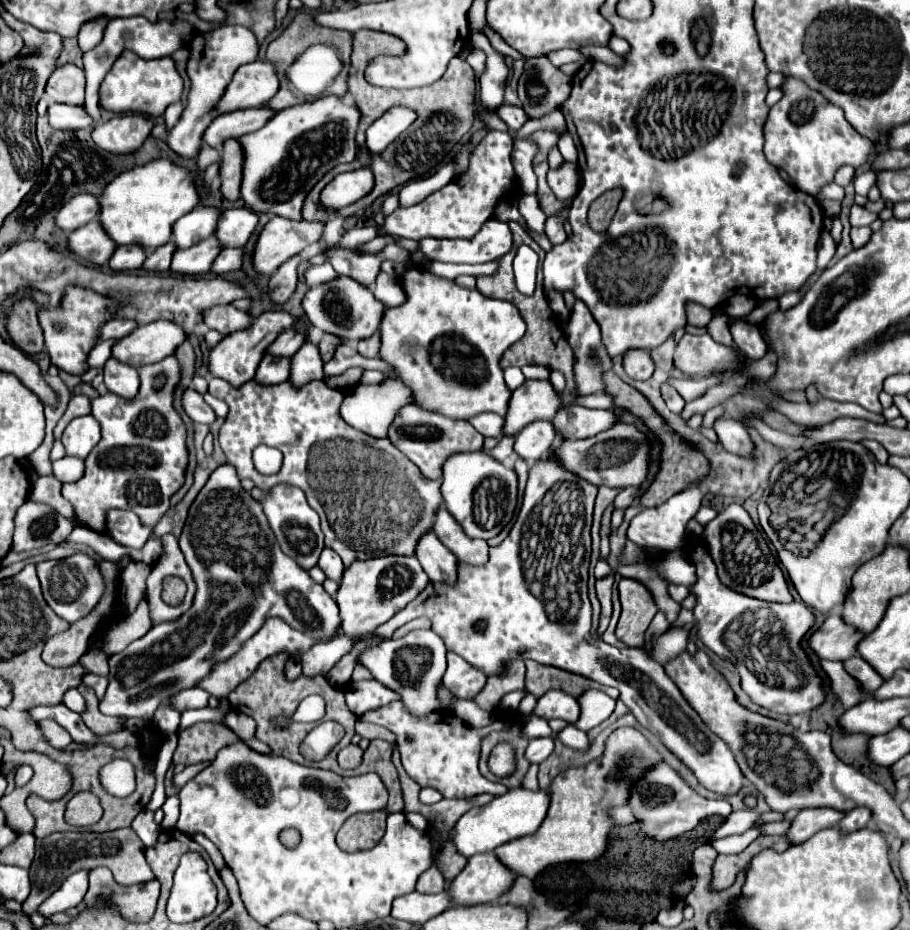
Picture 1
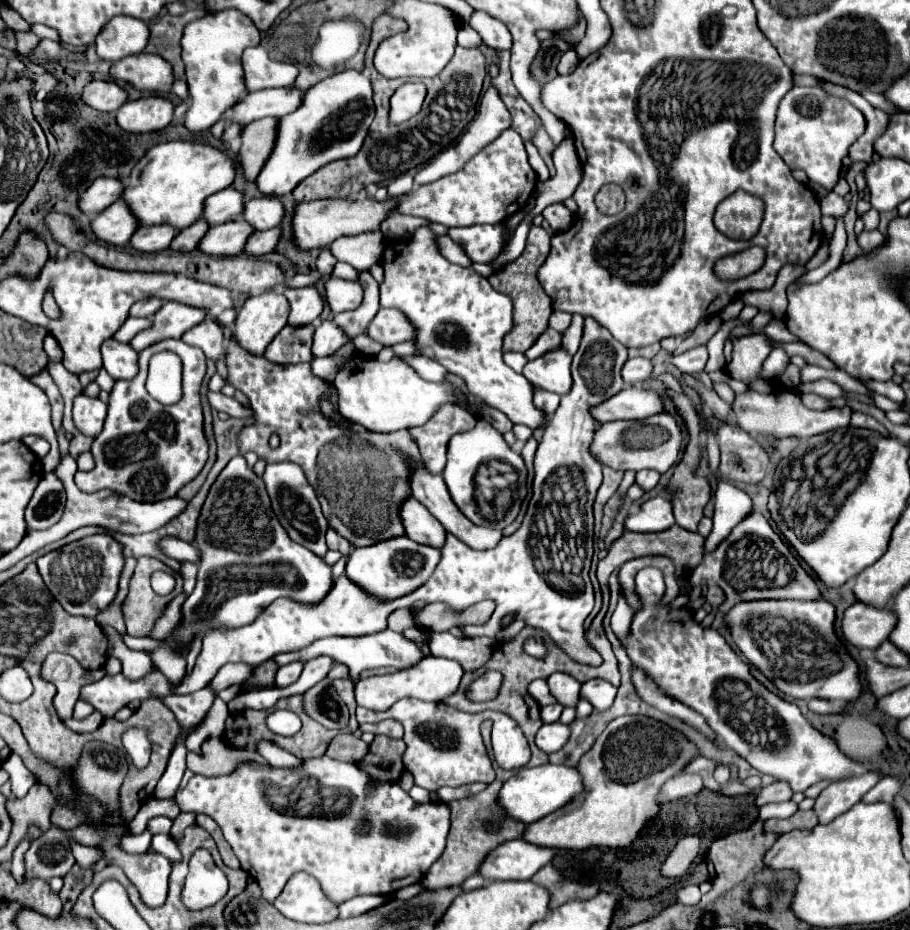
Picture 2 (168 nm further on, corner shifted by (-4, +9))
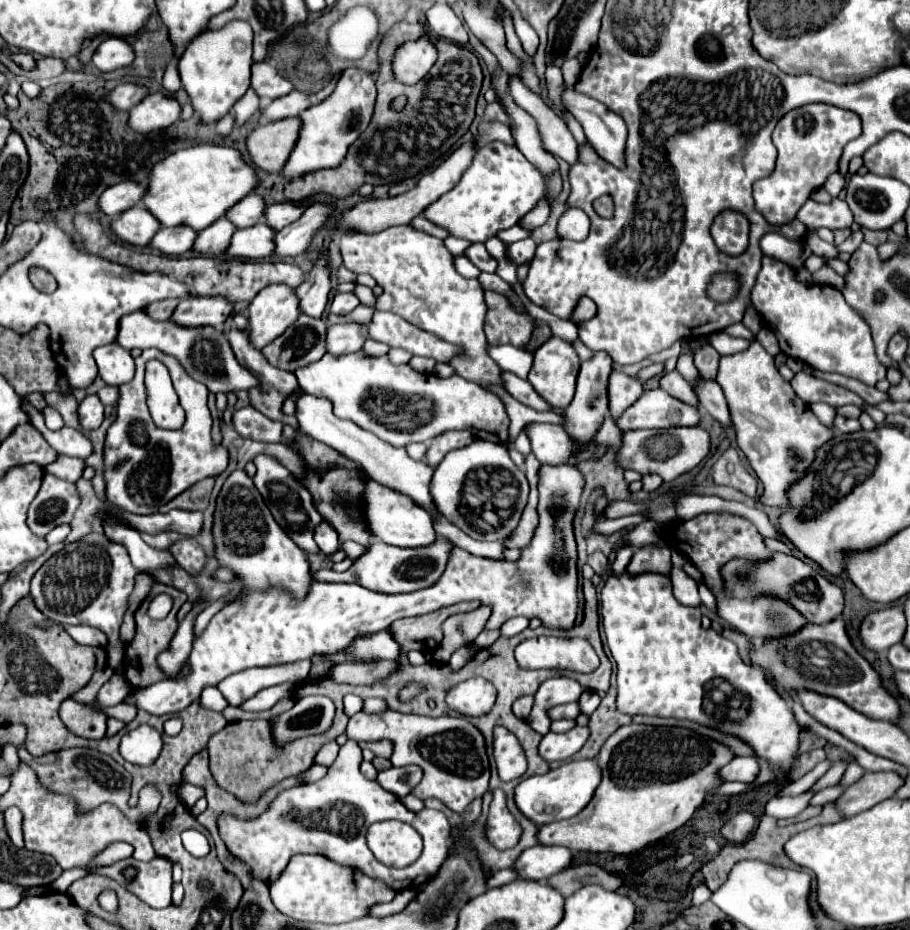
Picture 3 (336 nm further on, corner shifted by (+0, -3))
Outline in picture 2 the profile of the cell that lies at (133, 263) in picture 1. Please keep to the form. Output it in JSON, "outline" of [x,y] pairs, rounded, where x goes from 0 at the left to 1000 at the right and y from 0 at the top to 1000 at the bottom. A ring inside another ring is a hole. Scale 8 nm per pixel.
{"outline":[[[188,241],[162,243],[153,245],[144,256],[144,267],[151,271],[177,271],[184,269],[188,258],[197,252],[197,245],[188,245]]]}

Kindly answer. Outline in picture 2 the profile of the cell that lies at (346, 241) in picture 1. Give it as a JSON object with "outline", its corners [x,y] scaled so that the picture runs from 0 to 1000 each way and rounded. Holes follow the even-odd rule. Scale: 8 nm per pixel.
{"outline":[[[555,140],[526,166],[522,166],[513,174],[513,178],[509,178],[509,183],[496,189],[487,189],[478,194],[478,198],[460,200],[436,222],[434,228],[465,232],[474,239],[482,239],[493,245],[520,241],[548,241],[579,219],[584,206],[588,204],[588,198],[590,187],[581,178],[575,148],[566,140]]]}

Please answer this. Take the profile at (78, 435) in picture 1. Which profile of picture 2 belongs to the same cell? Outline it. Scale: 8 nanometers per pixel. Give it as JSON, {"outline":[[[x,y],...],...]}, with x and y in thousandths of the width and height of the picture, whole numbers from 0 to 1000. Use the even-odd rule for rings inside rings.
{"outline":[[[87,424],[80,432],[80,452],[89,467],[104,471],[115,454],[118,447],[118,434],[109,428],[98,428],[93,424]]]}

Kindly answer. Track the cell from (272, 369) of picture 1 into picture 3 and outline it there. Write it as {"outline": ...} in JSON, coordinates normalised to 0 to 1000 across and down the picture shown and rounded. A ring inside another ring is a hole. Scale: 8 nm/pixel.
{"outline":[[[331,338],[311,361],[302,363],[287,378],[298,394],[324,400],[326,396],[348,389],[357,381],[357,357],[355,344]]]}

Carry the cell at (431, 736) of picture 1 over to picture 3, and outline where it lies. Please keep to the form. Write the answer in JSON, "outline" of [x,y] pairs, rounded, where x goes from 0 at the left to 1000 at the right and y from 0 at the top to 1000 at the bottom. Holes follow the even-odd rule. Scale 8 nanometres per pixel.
{"outline":[[[432,763],[419,770],[405,770],[401,766],[392,766],[384,772],[381,794],[392,798],[427,794],[434,800],[430,813],[430,822],[434,826],[456,822],[465,828],[465,837],[452,854],[464,860],[482,858],[498,873],[507,873],[520,858],[529,858],[537,849],[537,817],[531,791],[509,770],[471,772],[460,768],[438,768]],[[493,828],[496,832],[491,832]]]}

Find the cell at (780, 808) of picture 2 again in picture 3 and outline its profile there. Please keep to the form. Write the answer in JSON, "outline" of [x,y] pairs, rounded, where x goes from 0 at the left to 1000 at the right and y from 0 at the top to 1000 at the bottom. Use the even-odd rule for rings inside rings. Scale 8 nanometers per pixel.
{"outline":[[[878,854],[874,858],[865,858],[865,856],[863,858],[847,858],[843,862],[841,875],[849,877],[854,882],[874,880],[876,875],[880,875],[889,867],[889,860],[891,860],[891,854]]]}

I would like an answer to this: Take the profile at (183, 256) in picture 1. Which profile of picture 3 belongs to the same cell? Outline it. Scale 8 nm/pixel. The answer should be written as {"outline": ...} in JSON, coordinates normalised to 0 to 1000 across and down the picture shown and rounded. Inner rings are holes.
{"outline":[[[282,239],[276,245],[260,247],[247,273],[256,277],[274,277],[274,280],[293,277],[300,267],[300,254],[302,254],[302,247],[293,245],[293,241],[289,239]]]}

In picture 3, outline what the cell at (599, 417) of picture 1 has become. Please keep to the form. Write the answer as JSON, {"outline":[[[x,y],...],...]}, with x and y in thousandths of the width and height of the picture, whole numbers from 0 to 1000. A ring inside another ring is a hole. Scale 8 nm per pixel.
{"outline":[[[713,419],[691,437],[678,452],[682,465],[702,460],[737,460],[737,458],[764,458],[768,454],[766,439],[742,430],[729,419]]]}

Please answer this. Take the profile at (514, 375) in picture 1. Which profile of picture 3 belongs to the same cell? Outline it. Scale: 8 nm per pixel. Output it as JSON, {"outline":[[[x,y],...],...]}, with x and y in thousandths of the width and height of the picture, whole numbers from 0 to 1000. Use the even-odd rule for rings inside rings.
{"outline":[[[540,372],[537,383],[548,391],[553,400],[562,400],[570,406],[579,406],[579,400],[586,391],[586,383],[581,376],[573,376],[566,372]]]}

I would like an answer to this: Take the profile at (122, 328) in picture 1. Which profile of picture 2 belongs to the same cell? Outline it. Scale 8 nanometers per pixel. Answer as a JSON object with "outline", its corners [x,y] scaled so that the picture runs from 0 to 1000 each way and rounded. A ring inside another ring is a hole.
{"outline":[[[162,320],[162,323],[153,323],[146,331],[144,331],[144,340],[159,340],[159,342],[168,342],[170,335],[179,329],[179,323],[175,320]]]}

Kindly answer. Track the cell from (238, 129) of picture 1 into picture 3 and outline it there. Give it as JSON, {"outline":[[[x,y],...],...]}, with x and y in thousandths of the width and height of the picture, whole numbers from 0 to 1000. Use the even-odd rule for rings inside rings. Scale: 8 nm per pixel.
{"outline":[[[373,80],[366,84],[366,88],[362,88],[362,90],[359,90],[353,99],[348,99],[348,101],[331,101],[331,99],[322,97],[322,99],[318,99],[318,101],[311,103],[311,105],[302,105],[291,118],[287,118],[289,129],[302,131],[302,129],[329,125],[329,123],[331,123],[333,118],[337,118],[340,114],[346,114],[346,112],[351,112],[353,108],[357,108],[357,105],[366,99],[370,84],[373,84]]]}

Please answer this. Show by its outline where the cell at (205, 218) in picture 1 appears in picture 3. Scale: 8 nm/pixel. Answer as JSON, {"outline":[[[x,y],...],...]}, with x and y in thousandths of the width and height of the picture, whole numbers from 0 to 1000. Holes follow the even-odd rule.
{"outline":[[[271,209],[265,213],[260,219],[256,219],[249,228],[247,234],[258,243],[258,245],[274,245],[282,241],[289,234],[289,213],[282,209]]]}

